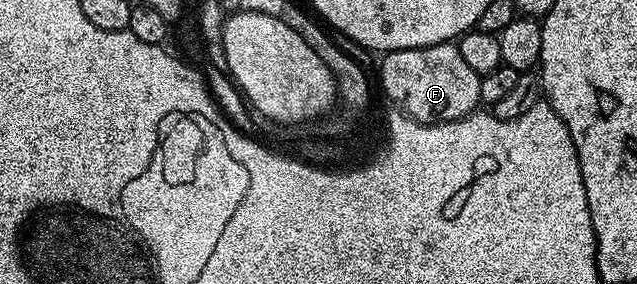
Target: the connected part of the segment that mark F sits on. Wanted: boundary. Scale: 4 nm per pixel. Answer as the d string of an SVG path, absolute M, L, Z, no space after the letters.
M443 42L426 48L390 50L383 55L383 58L384 63L380 66L380 86L384 89L385 96L396 105L393 107L397 111L409 114L416 122L421 122L427 126L453 122L459 118L465 118L481 105L481 75L476 74L474 68L468 67L466 60L462 60L459 45L452 42Z

